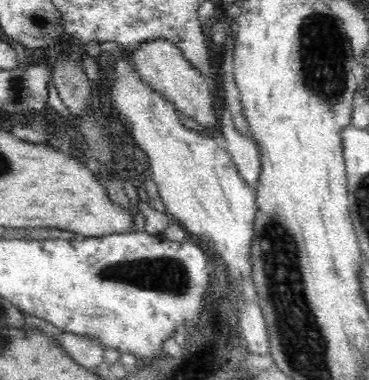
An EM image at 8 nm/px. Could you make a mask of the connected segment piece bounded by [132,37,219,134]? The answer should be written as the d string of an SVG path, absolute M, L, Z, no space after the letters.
M164 37L147 40L140 48L135 48L132 61L140 77L150 84L153 90L160 92L168 101L172 101L179 114L184 118L193 118L202 127L218 134L218 116L214 111L214 97L210 95L212 90L210 80L184 57L178 45Z

